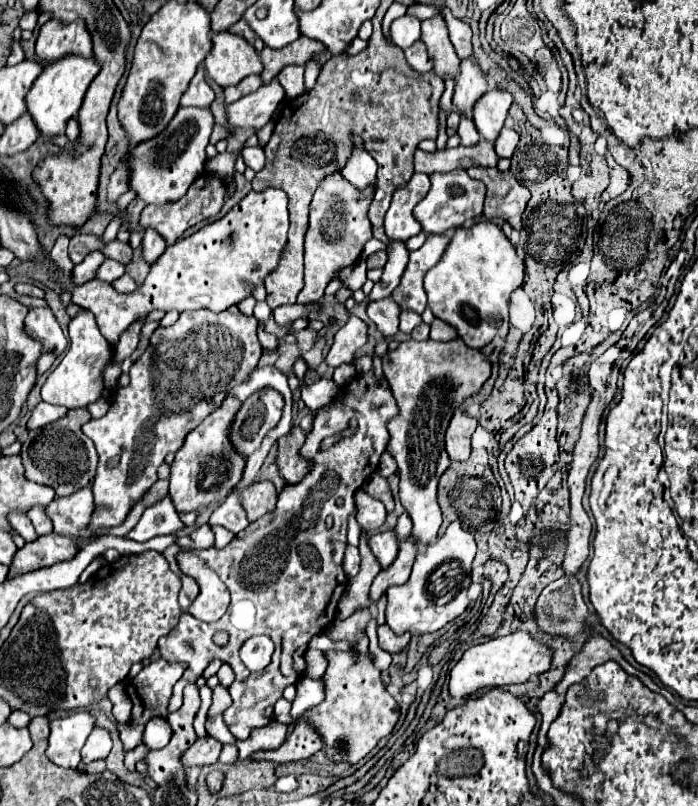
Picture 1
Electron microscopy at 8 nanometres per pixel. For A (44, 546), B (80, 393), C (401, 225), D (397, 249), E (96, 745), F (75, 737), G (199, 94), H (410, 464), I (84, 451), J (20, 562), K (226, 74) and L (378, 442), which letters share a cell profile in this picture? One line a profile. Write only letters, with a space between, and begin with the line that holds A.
A J
B
C
D
E
F
G
H
I
K
L

